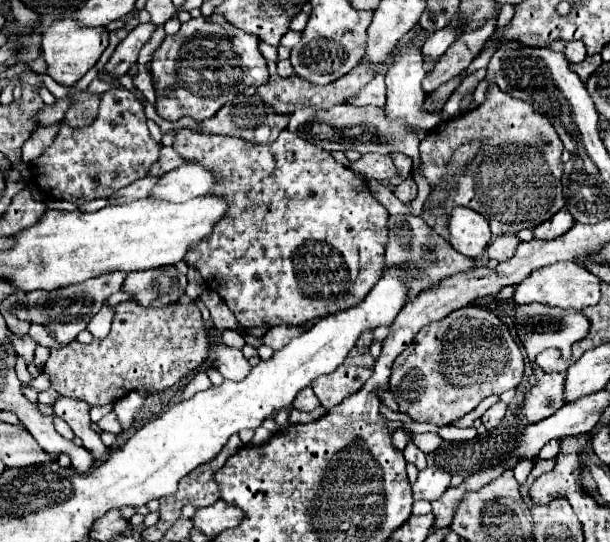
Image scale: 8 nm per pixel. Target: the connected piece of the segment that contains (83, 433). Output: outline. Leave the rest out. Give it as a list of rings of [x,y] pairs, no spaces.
[[[62,396],[56,400],[56,404],[52,408],[54,408],[56,416],[60,416],[62,420],[66,420],[70,424],[74,434],[84,442],[84,448],[90,450],[98,462],[104,460],[108,448],[102,444],[98,432],[94,432],[90,426],[90,406],[86,402]]]

